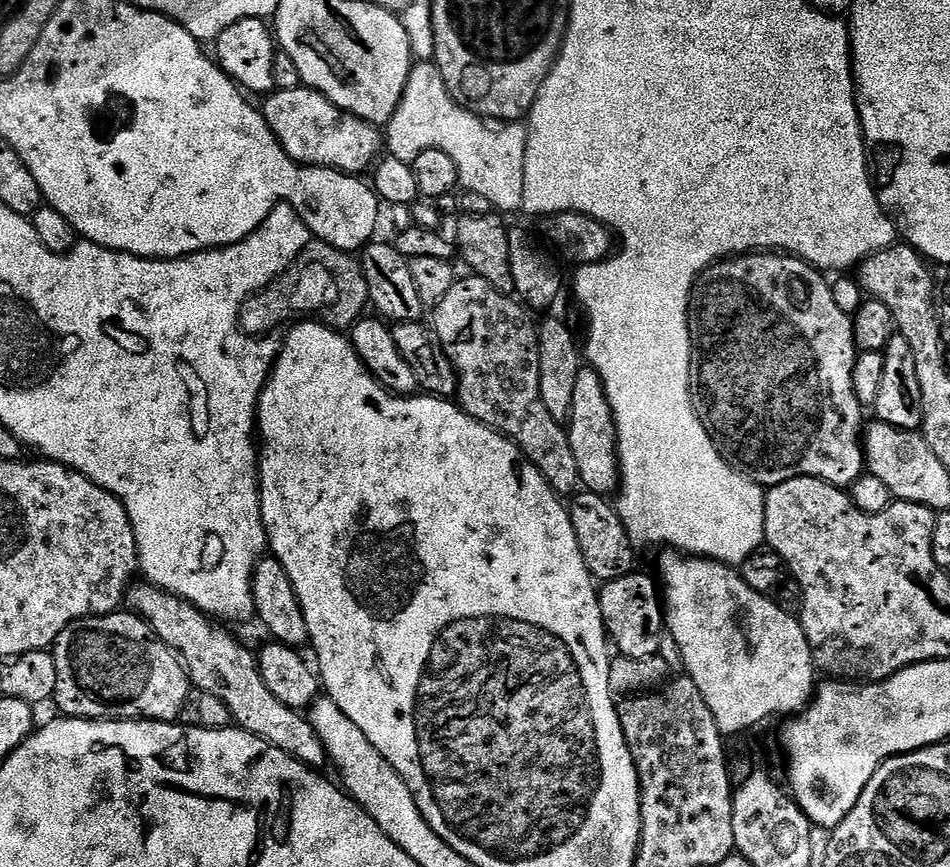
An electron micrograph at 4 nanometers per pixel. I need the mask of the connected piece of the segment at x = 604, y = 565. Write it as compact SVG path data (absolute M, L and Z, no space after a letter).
M587 490L577 491L571 500L568 513L574 526L574 538L578 538L582 562L586 562L586 570L590 570L593 580L607 582L630 574L637 567L637 549L630 534L626 534L626 526L616 512L613 501L607 495Z

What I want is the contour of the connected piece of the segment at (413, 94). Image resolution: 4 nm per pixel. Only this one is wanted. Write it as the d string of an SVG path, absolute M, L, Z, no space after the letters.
M416 62L406 82L406 90L386 125L386 152L411 165L422 150L443 150L450 154L454 166L458 166L461 189L481 196L497 208L493 208L497 213L519 213L524 207L528 129L520 122L505 123L501 132L496 128L499 127L489 126L461 101L454 99L435 63Z

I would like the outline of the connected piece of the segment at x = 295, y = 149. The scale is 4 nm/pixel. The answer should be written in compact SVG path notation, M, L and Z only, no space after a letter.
M301 86L294 90L276 90L265 100L268 100L262 104L265 122L288 157L298 164L364 174L381 155L382 132L377 125L368 124L362 118L342 111L313 88Z

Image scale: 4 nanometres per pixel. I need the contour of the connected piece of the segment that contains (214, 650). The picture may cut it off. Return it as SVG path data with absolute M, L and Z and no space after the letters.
M147 582L133 583L128 589L126 604L152 627L152 633L165 646L180 657L192 688L206 690L230 706L235 727L270 742L270 746L278 746L278 750L301 760L310 768L320 770L323 764L329 763L328 751L322 746L311 719L303 711L285 706L270 694L266 682L262 682L254 652L243 648L226 629L219 628L224 626L208 613Z

